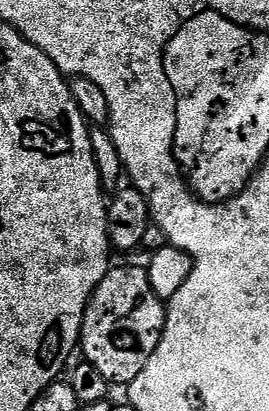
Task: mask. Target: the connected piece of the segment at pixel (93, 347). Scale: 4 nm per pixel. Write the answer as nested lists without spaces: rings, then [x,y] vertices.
[[[113,266],[109,270],[108,276],[97,285],[95,293],[92,294],[92,300],[89,301],[88,307],[84,311],[79,350],[81,352],[84,350],[83,358],[90,365],[94,365],[94,369],[98,369],[98,373],[102,373],[102,377],[106,377],[106,381],[110,385],[132,383],[134,377],[138,377],[138,373],[142,373],[142,369],[146,369],[146,361],[150,361],[154,349],[158,349],[158,341],[164,332],[165,314],[165,300],[158,298],[154,289],[150,289],[150,277],[143,266]]]

